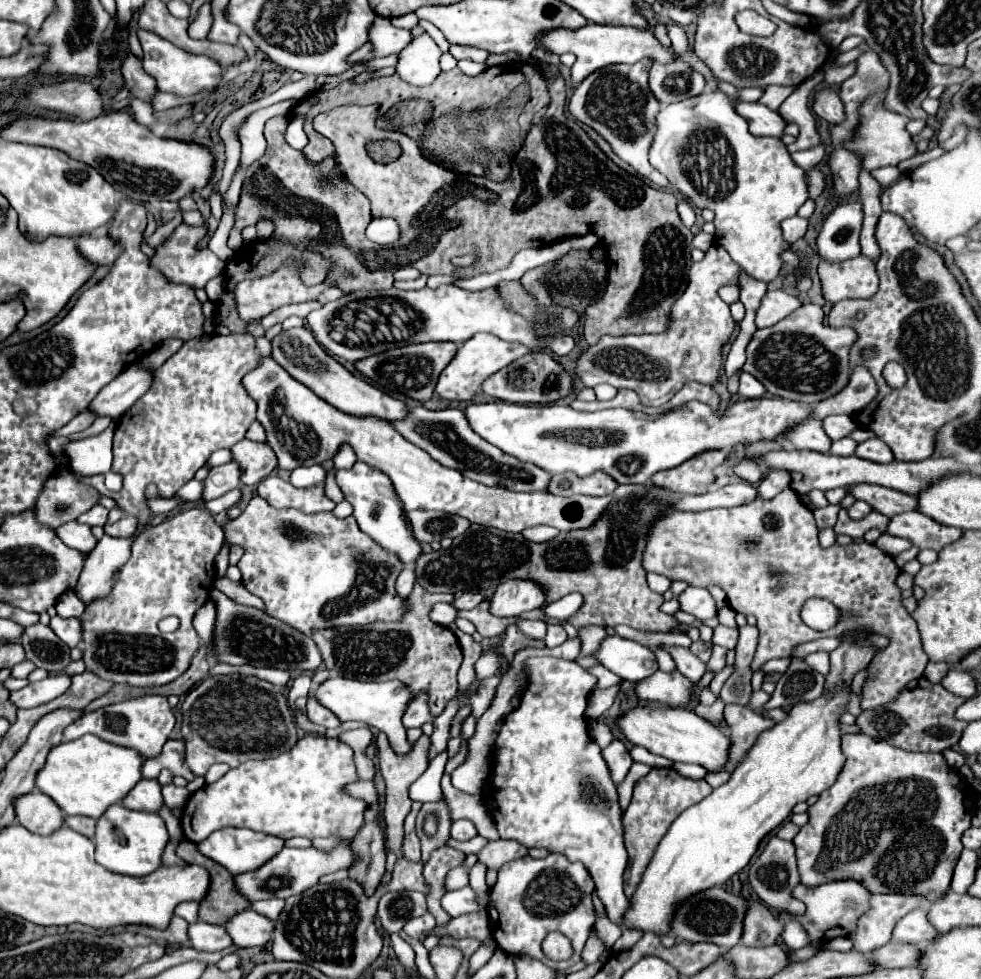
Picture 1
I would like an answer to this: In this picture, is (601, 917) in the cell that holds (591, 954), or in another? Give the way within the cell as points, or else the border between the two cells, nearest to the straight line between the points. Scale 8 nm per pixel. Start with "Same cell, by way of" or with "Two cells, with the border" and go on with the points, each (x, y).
Two cells, with the border (595, 929), (598, 932), (598, 936), (602, 938), (604, 944), (608, 946), (608, 952), (606, 952), (604, 956), (601, 956), (600, 961)

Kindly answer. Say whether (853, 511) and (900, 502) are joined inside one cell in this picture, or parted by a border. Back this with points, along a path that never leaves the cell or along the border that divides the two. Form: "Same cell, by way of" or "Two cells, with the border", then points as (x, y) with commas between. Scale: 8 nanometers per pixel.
Two cells, with the border (857, 501), (861, 500), (867, 502), (872, 507), (873, 511)

